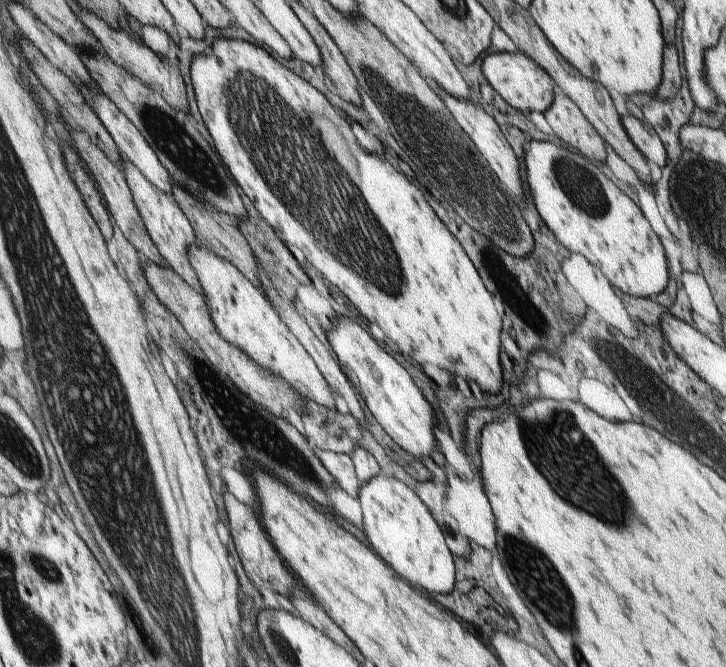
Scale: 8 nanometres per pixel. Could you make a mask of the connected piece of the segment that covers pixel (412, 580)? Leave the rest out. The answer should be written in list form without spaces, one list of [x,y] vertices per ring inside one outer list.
[[[381,474],[360,486],[358,500],[363,514],[363,532],[370,546],[384,561],[418,590],[450,594],[456,567],[441,528],[429,508],[400,480]]]

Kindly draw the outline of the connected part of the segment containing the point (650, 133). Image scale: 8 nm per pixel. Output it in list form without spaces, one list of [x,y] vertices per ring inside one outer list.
[[[631,114],[622,119],[625,130],[632,142],[638,146],[640,152],[650,162],[664,168],[668,162],[667,152],[664,143],[654,129],[646,122],[641,122]]]

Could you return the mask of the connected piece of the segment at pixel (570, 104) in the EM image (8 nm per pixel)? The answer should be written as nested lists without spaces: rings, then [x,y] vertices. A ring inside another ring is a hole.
[[[556,91],[544,116],[554,134],[596,164],[603,164],[609,147],[580,107],[564,93]]]

